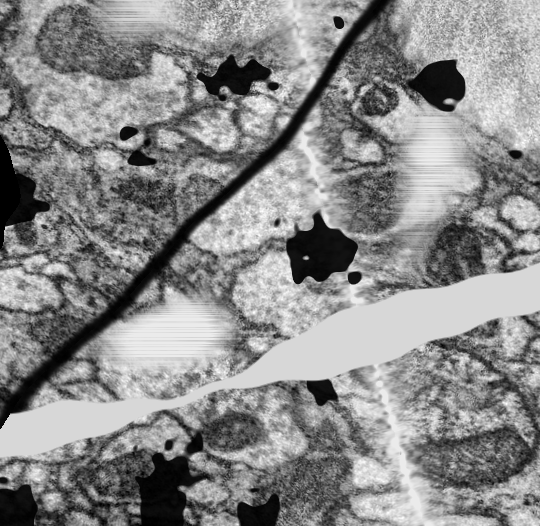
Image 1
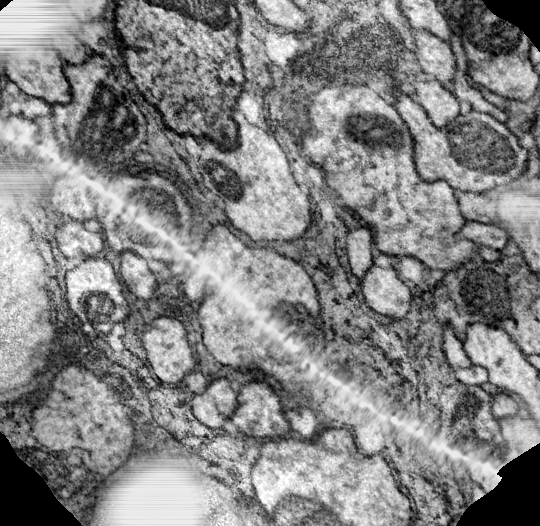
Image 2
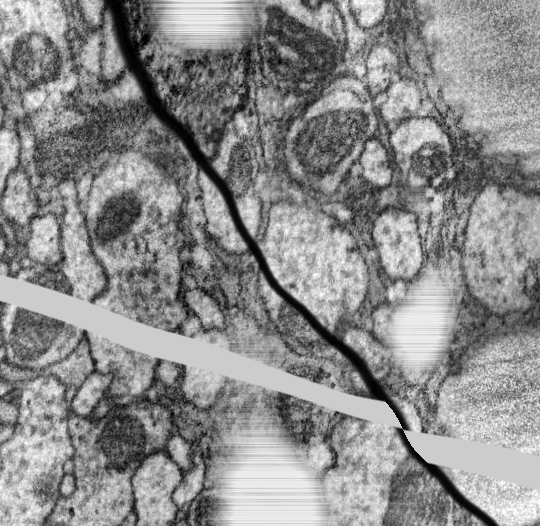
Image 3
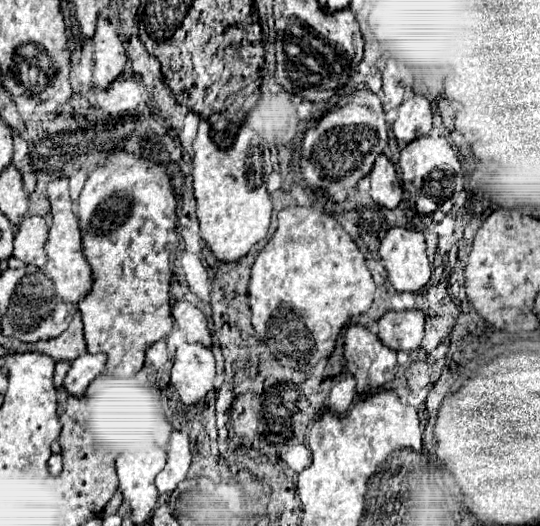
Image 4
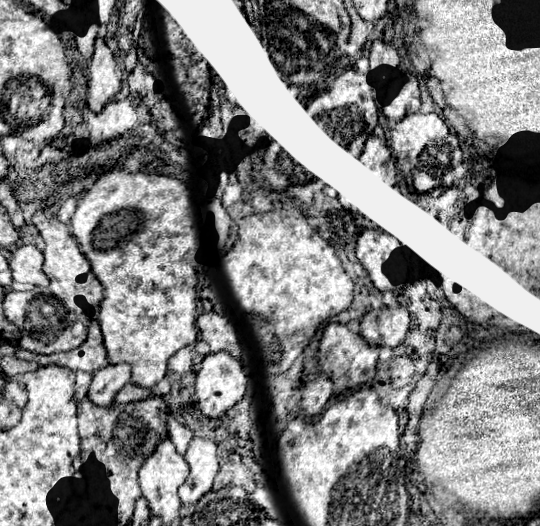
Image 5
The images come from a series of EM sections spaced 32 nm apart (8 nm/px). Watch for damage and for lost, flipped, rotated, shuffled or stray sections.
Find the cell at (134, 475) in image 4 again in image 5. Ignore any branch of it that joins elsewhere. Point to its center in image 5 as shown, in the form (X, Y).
(164, 471)

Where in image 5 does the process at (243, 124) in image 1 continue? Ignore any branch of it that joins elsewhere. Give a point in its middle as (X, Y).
(386, 326)

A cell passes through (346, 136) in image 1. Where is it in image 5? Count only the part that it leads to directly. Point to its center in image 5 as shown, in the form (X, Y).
(375, 155)

